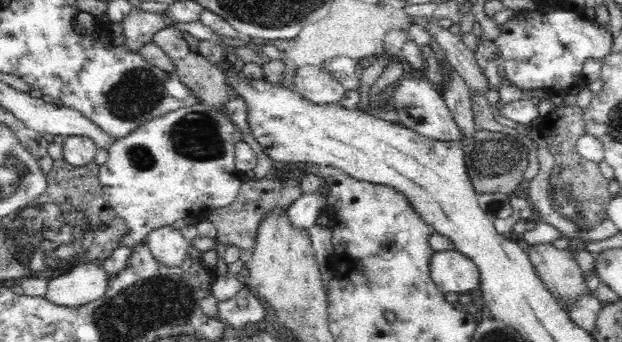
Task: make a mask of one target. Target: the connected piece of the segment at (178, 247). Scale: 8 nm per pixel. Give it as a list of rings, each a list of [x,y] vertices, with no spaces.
[[[172,225],[158,227],[147,233],[145,242],[156,261],[168,267],[178,267],[188,253],[189,241],[184,238],[181,230]]]

